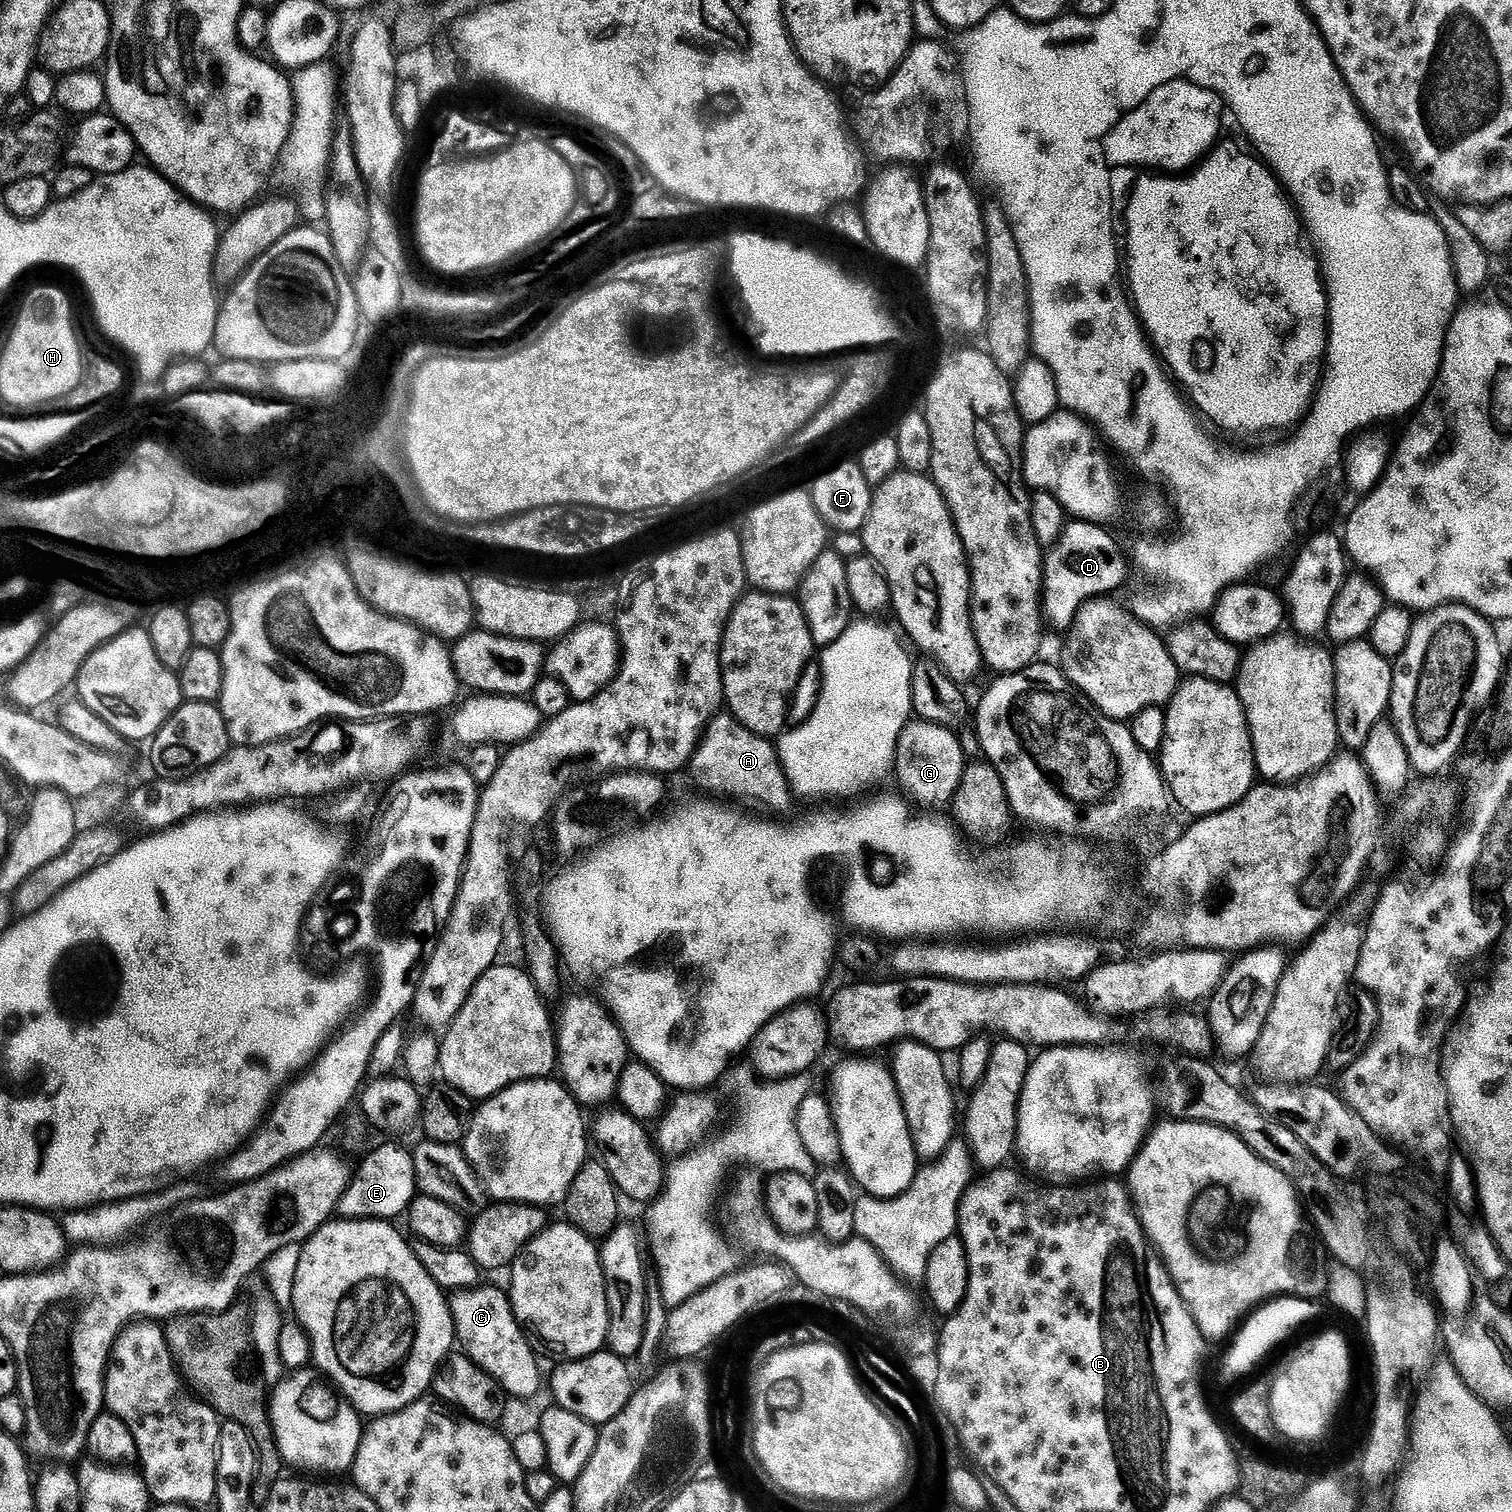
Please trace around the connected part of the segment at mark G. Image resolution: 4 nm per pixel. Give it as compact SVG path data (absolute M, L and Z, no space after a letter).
M910 722L904 728L896 748L894 776L909 799L915 800L923 809L946 807L953 801L963 774L968 765L968 758L960 741L951 740L941 725L927 722Z

